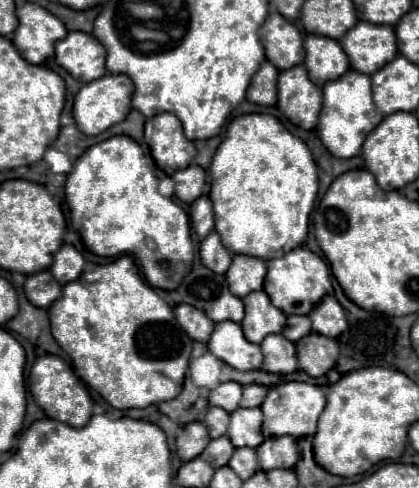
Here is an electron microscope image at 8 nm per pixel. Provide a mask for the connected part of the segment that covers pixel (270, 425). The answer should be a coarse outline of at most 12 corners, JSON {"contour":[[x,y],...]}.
{"contour":[[275,385],[261,405],[269,437],[315,435],[325,393]]}

